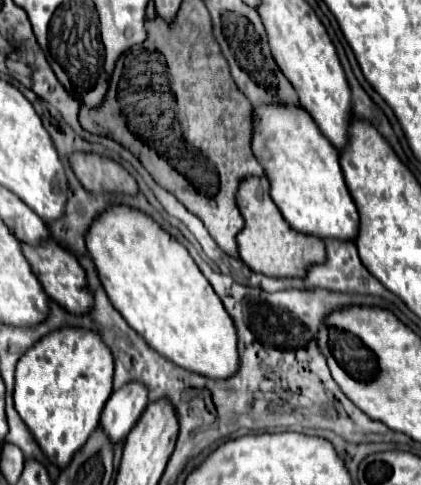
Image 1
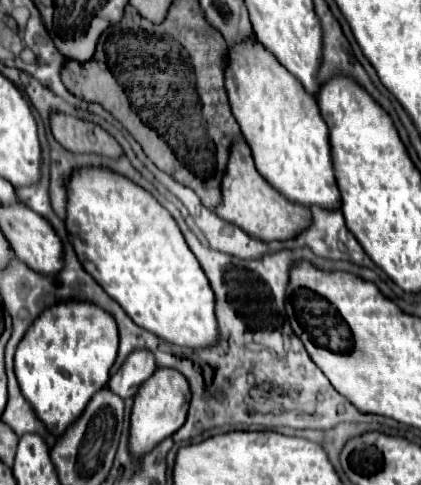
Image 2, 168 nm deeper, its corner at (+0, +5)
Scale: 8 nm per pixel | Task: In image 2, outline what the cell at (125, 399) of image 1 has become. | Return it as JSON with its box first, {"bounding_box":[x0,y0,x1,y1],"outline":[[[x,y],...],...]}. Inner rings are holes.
{"bounding_box":[107,350,157,400],"outline":[[[139,350],[139,352],[133,352],[125,360],[125,364],[119,368],[119,372],[115,376],[111,376],[107,386],[121,400],[129,400],[129,398],[135,398],[141,384],[145,380],[149,380],[155,370],[157,370],[157,366],[155,366],[153,354]]]}

